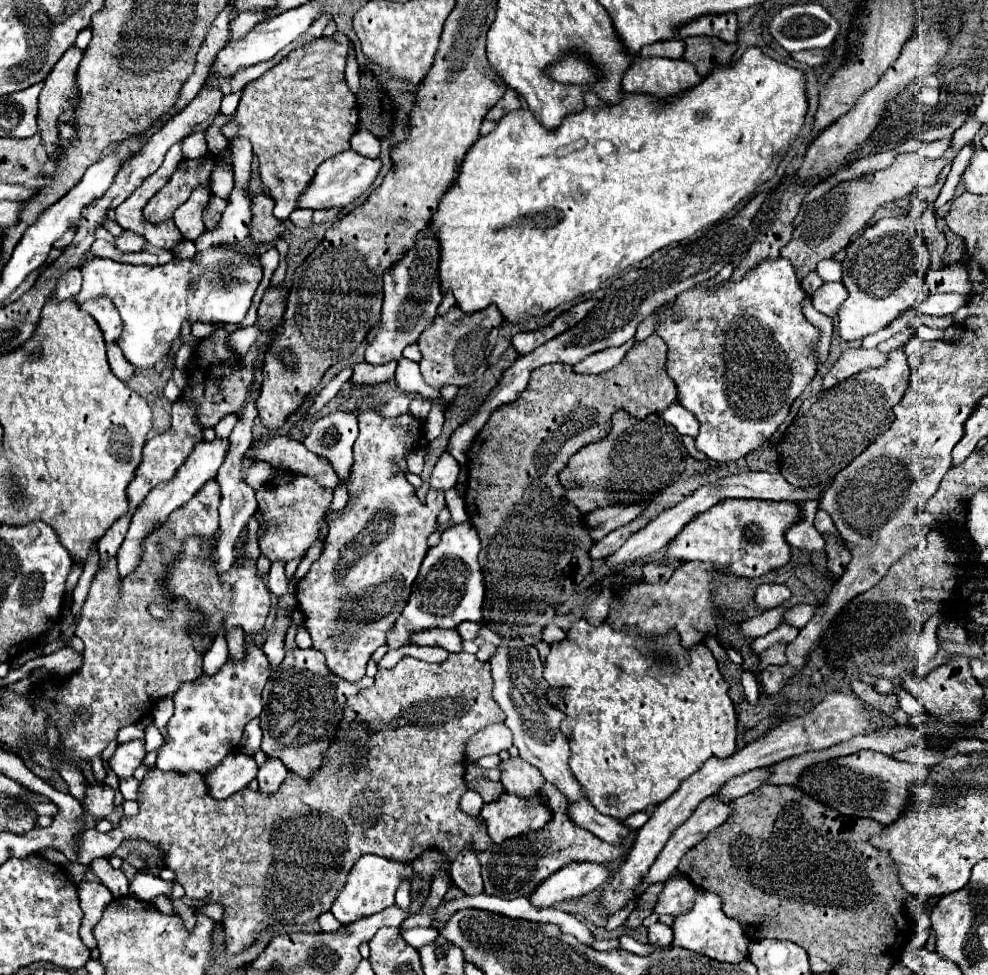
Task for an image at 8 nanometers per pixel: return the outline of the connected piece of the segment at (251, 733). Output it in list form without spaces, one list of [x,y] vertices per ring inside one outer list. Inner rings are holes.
[[[254,718],[252,722],[248,722],[246,730],[244,730],[244,738],[240,744],[240,750],[248,756],[254,756],[260,750],[260,742],[262,742],[262,730],[260,730],[260,720]]]

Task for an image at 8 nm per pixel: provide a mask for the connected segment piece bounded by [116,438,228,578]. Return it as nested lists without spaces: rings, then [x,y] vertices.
[[[214,440],[214,442],[198,442],[192,450],[192,454],[186,458],[186,462],[178,468],[176,476],[168,482],[162,482],[160,486],[156,486],[144,500],[142,504],[136,508],[134,516],[132,516],[132,522],[130,522],[130,528],[128,528],[128,534],[122,542],[122,546],[118,548],[116,552],[116,562],[118,562],[118,574],[120,578],[126,578],[130,572],[134,572],[134,568],[140,564],[140,556],[144,552],[144,540],[154,532],[158,530],[160,526],[164,526],[164,522],[168,520],[168,516],[178,510],[182,504],[186,504],[198,490],[200,486],[204,486],[208,480],[212,480],[218,472],[218,468],[222,466],[224,462],[224,454],[228,450],[228,440]]]

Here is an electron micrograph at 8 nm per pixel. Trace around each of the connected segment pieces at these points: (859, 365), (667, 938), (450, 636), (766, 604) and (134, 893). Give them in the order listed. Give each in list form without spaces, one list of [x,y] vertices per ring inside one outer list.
[[[864,348],[848,350],[836,360],[832,370],[824,376],[822,386],[832,388],[832,386],[840,384],[842,380],[846,380],[846,378],[850,378],[850,376],[854,376],[854,374],[858,374],[862,370],[880,368],[886,362],[888,362],[888,354],[880,352],[878,348],[872,348],[872,350],[864,350]]]
[[[660,922],[652,924],[648,928],[648,944],[658,946],[658,948],[670,946],[672,944],[672,928],[666,924],[660,924]]]
[[[424,630],[424,634],[416,634],[416,642],[412,644],[418,644],[418,646],[438,646],[438,648],[444,648],[448,650],[450,654],[454,652],[462,652],[462,638],[456,630]]]
[[[760,584],[756,590],[756,606],[762,610],[776,608],[790,598],[790,590],[784,584]]]
[[[136,874],[136,878],[129,885],[129,895],[145,902],[151,902],[156,896],[171,892],[172,882],[166,882],[150,874],[140,874],[140,876]]]

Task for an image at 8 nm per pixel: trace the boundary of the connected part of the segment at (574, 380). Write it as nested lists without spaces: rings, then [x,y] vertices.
[[[652,334],[650,338],[646,338],[642,342],[636,342],[628,350],[626,358],[618,366],[614,366],[614,368],[610,368],[610,370],[606,370],[602,374],[590,374],[590,376],[588,374],[576,374],[570,364],[562,364],[562,362],[544,364],[544,366],[532,370],[528,386],[520,394],[520,398],[514,400],[514,402],[510,402],[510,404],[504,404],[504,406],[496,408],[490,414],[488,422],[484,424],[484,428],[476,434],[474,444],[468,450],[468,464],[466,464],[468,466],[468,484],[466,484],[466,492],[464,492],[464,502],[466,502],[470,524],[478,532],[478,538],[480,538],[480,544],[482,544],[482,550],[478,554],[478,562],[480,562],[480,568],[484,572],[484,588],[486,588],[484,610],[482,610],[482,616],[484,616],[482,622],[486,626],[490,626],[490,624],[504,624],[504,626],[540,626],[540,628],[544,628],[544,626],[548,626],[552,622],[552,618],[556,616],[556,610],[560,608],[560,604],[564,604],[574,594],[574,590],[578,588],[578,584],[590,574],[590,570],[592,570],[590,548],[594,546],[594,540],[590,538],[588,528],[584,528],[586,526],[586,514],[580,512],[574,504],[570,504],[570,502],[564,500],[564,488],[558,482],[558,472],[562,468],[566,468],[570,456],[576,454],[580,448],[584,448],[586,444],[600,442],[602,438],[606,438],[606,434],[610,432],[610,422],[612,422],[612,414],[614,412],[618,412],[622,408],[630,410],[632,406],[640,406],[638,400],[649,400],[642,404],[641,413],[639,409],[635,415],[638,419],[644,419],[648,414],[662,412],[666,406],[670,406],[676,400],[676,386],[674,386],[672,378],[666,374],[666,352],[668,352],[666,342],[660,336]]]

